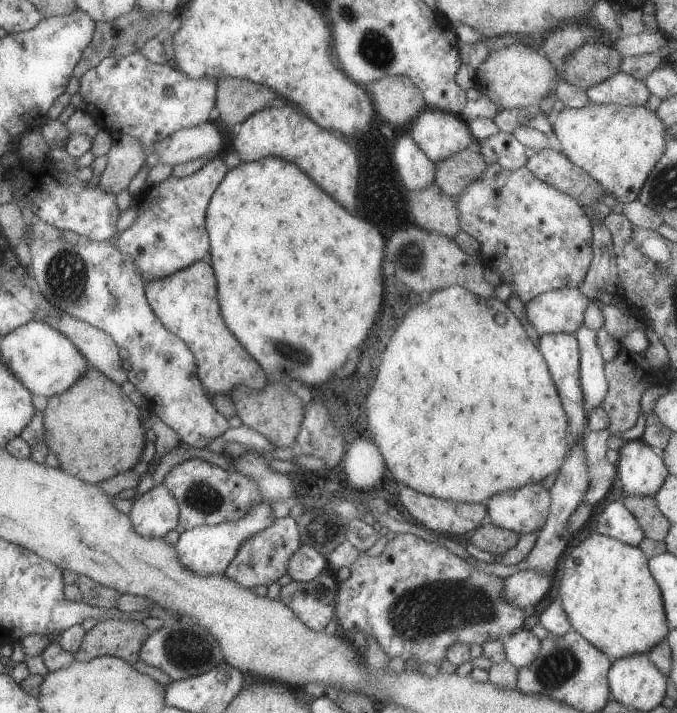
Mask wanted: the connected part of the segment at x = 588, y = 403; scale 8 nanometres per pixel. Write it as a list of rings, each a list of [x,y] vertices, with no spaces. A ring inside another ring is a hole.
[[[583,324],[576,332],[580,349],[580,378],[584,395],[585,411],[601,407],[609,384],[605,375],[605,358],[597,343],[597,332]]]

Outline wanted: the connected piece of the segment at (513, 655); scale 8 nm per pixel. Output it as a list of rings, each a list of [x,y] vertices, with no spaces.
[[[521,628],[504,640],[504,650],[508,662],[518,669],[532,664],[541,649],[539,639],[530,629]]]

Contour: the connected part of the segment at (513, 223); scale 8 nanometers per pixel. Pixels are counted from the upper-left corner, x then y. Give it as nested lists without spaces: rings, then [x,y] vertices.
[[[489,163],[487,169],[471,185],[468,185],[467,189],[461,193],[458,198],[455,198],[455,200],[459,210],[461,230],[479,242],[481,248],[480,258],[482,258],[481,263],[486,267],[490,267],[492,270],[499,270],[504,283],[512,284],[512,294],[519,296],[524,305],[535,296],[545,293],[546,291],[579,287],[584,282],[594,256],[593,222],[586,215],[584,208],[581,204],[578,204],[577,200],[574,200],[574,198],[566,193],[560,192],[557,188],[554,188],[554,186],[546,184],[546,182],[540,180],[537,176],[534,176],[532,172],[528,170],[528,167],[522,167],[513,171],[502,168],[499,164]]]

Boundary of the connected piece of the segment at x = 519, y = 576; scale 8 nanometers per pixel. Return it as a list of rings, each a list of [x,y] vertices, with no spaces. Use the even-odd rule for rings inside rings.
[[[526,569],[503,578],[505,599],[514,607],[532,611],[550,592],[552,578],[537,570]]]

